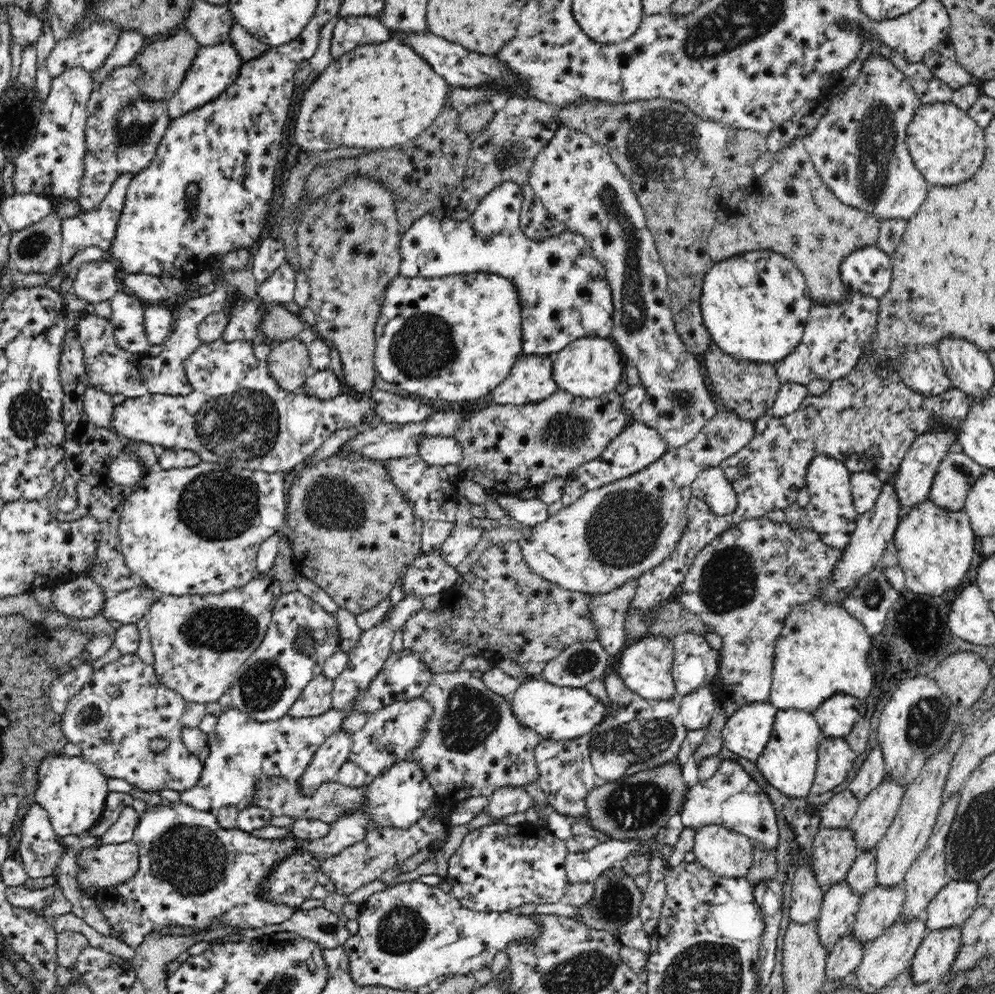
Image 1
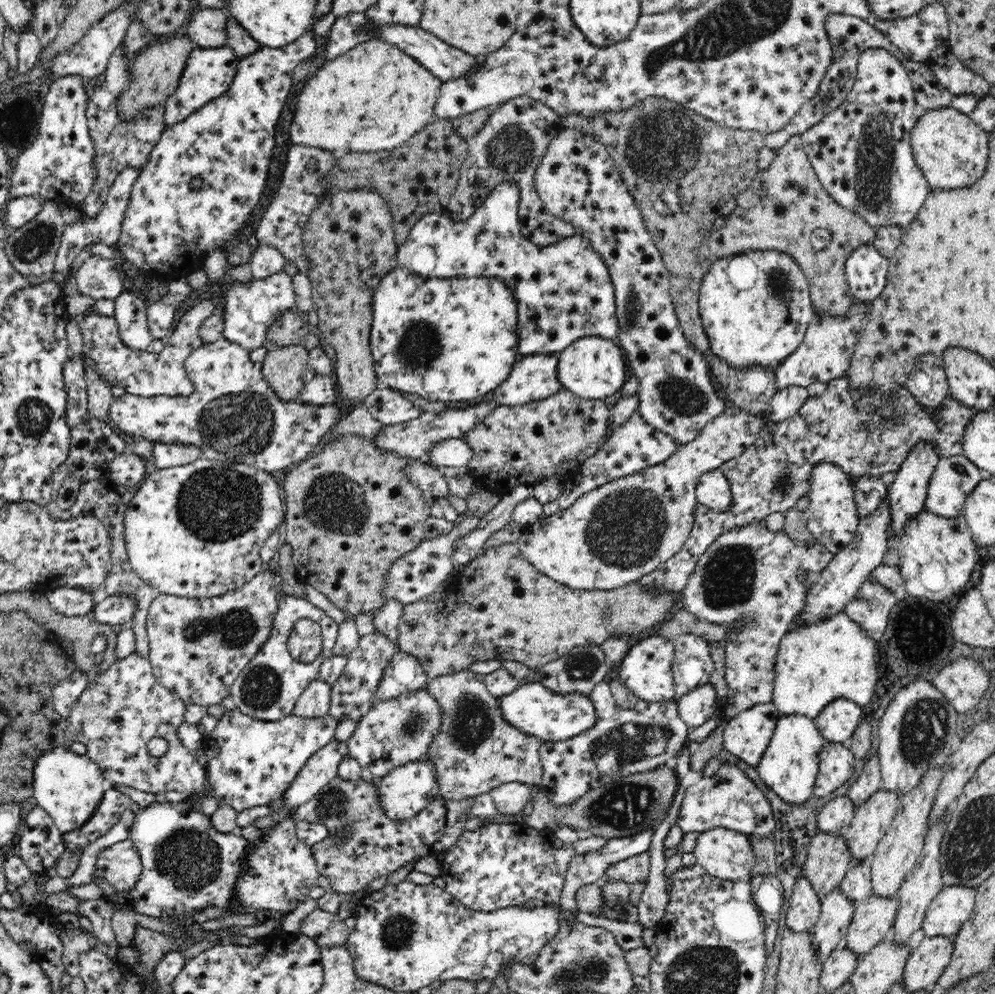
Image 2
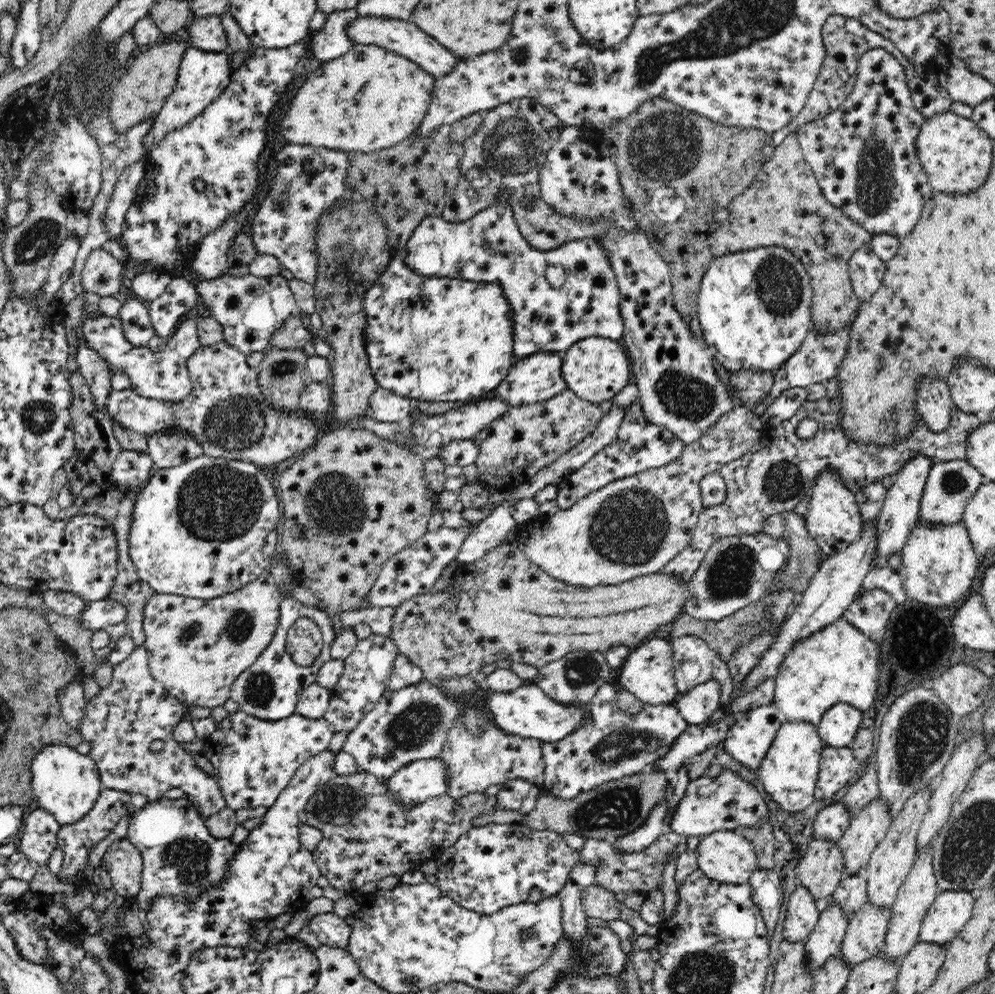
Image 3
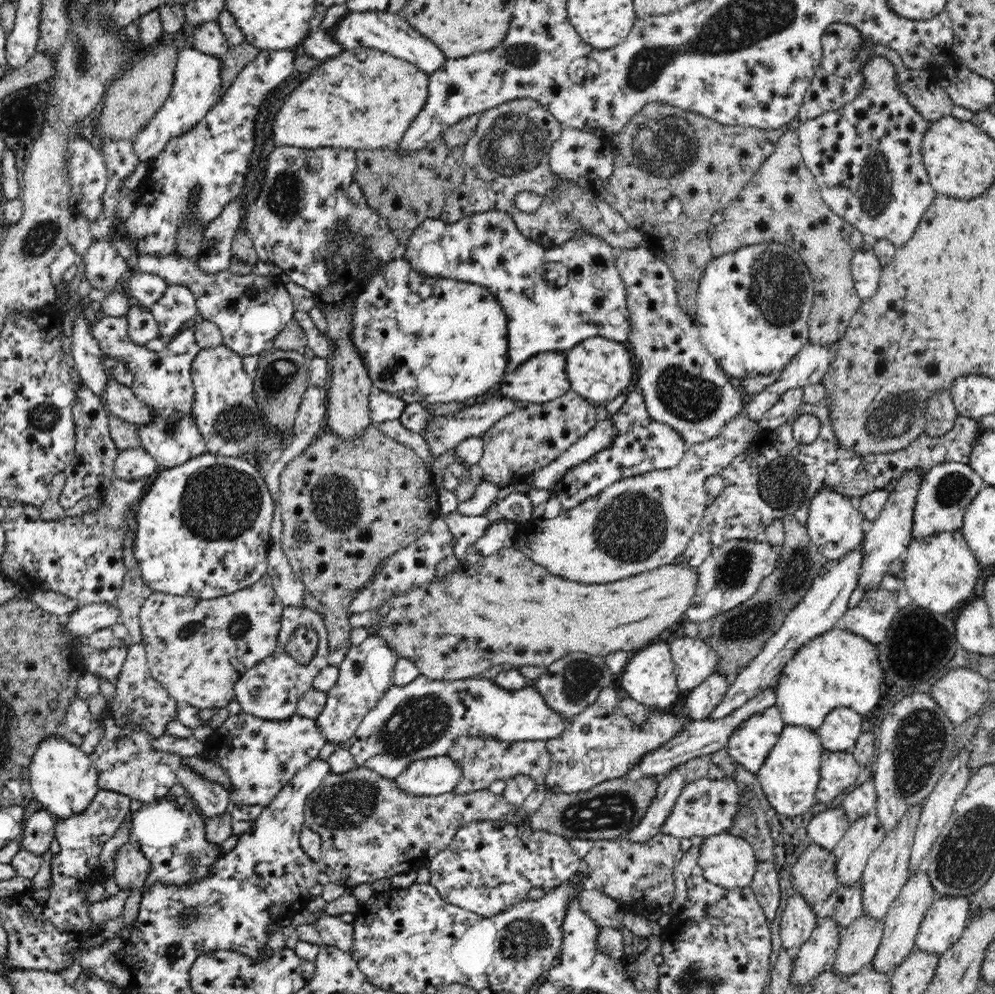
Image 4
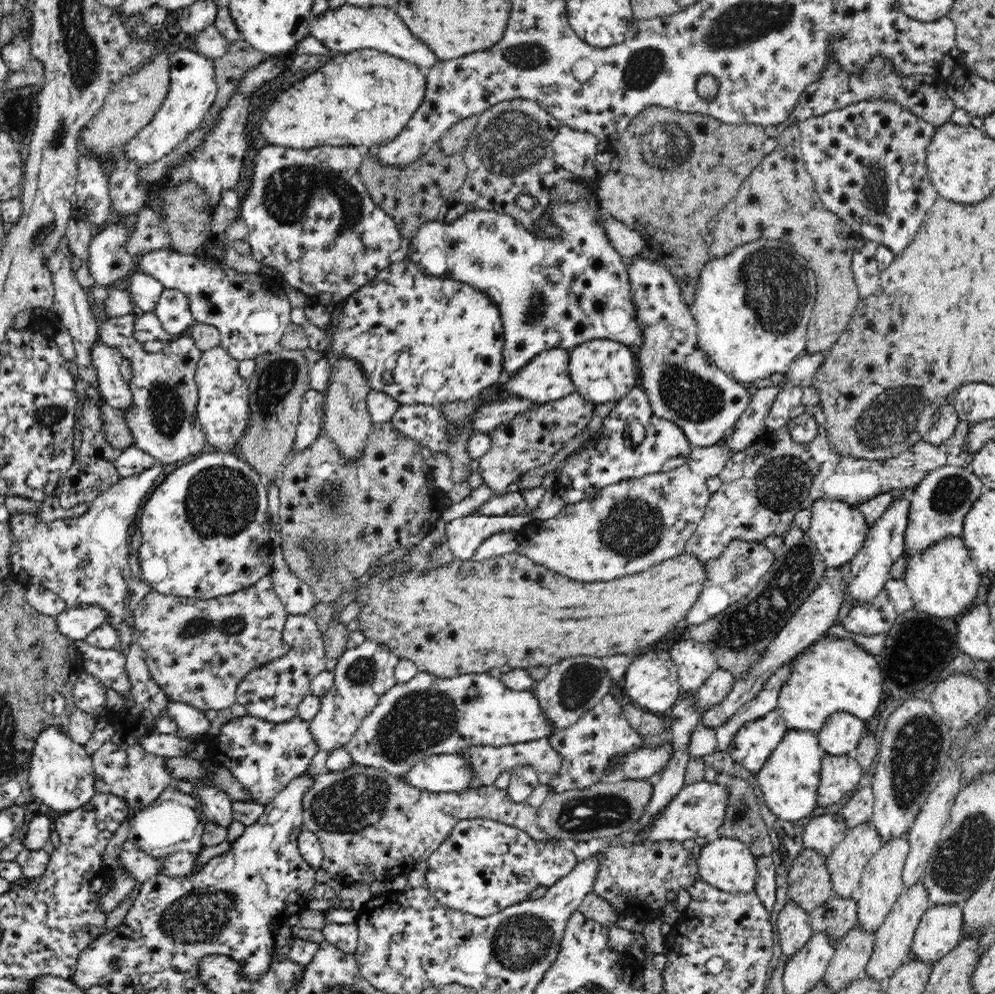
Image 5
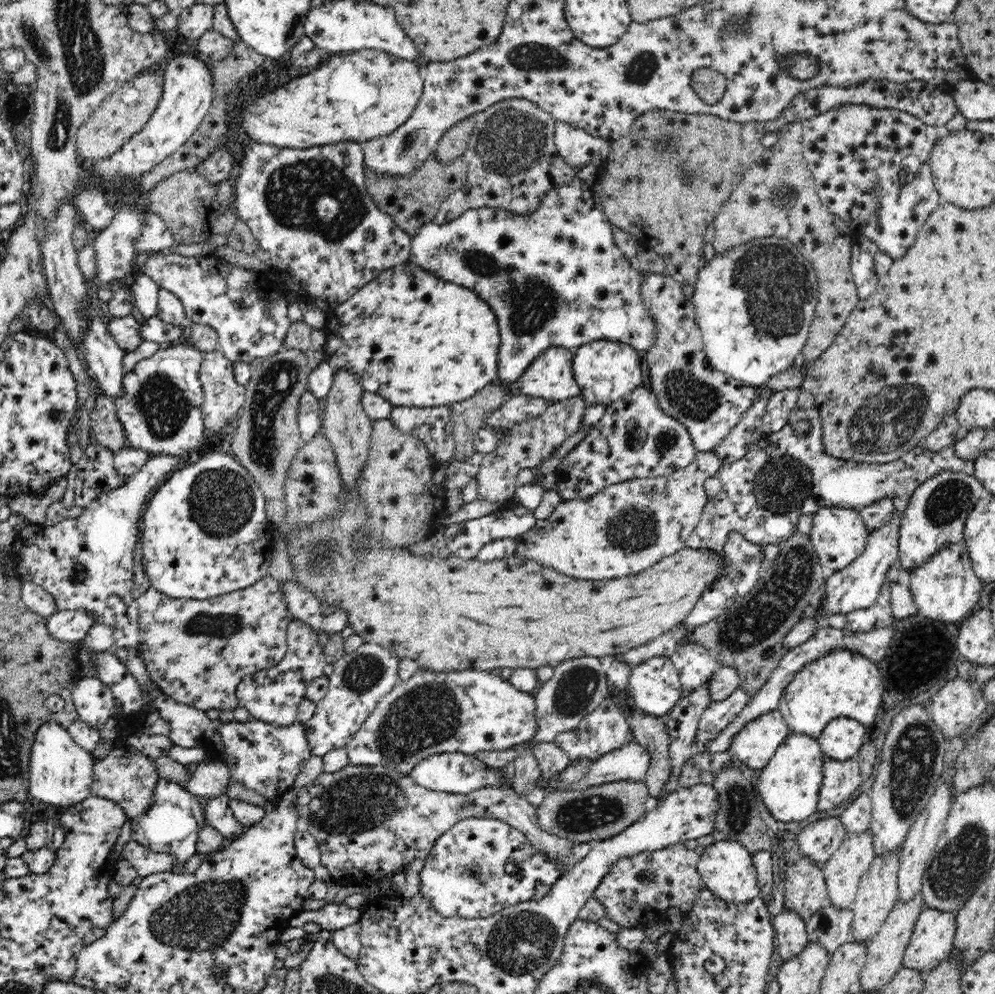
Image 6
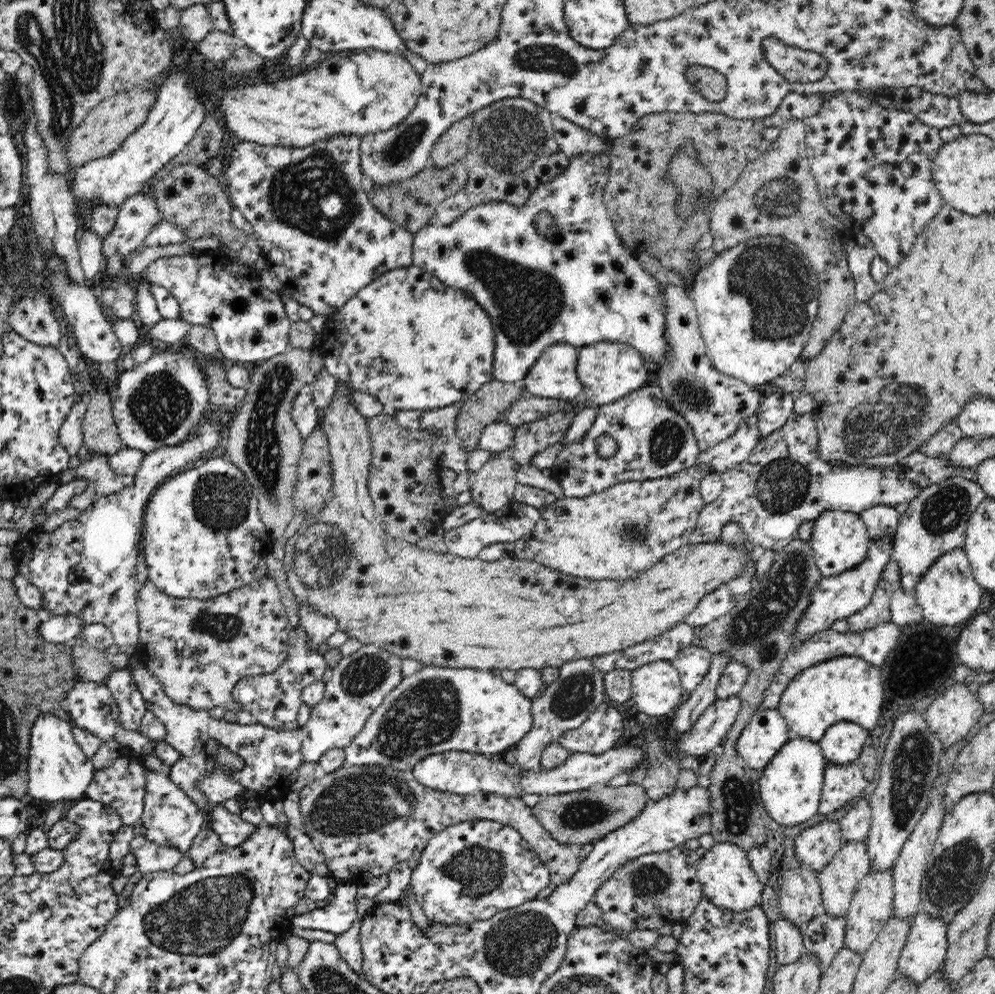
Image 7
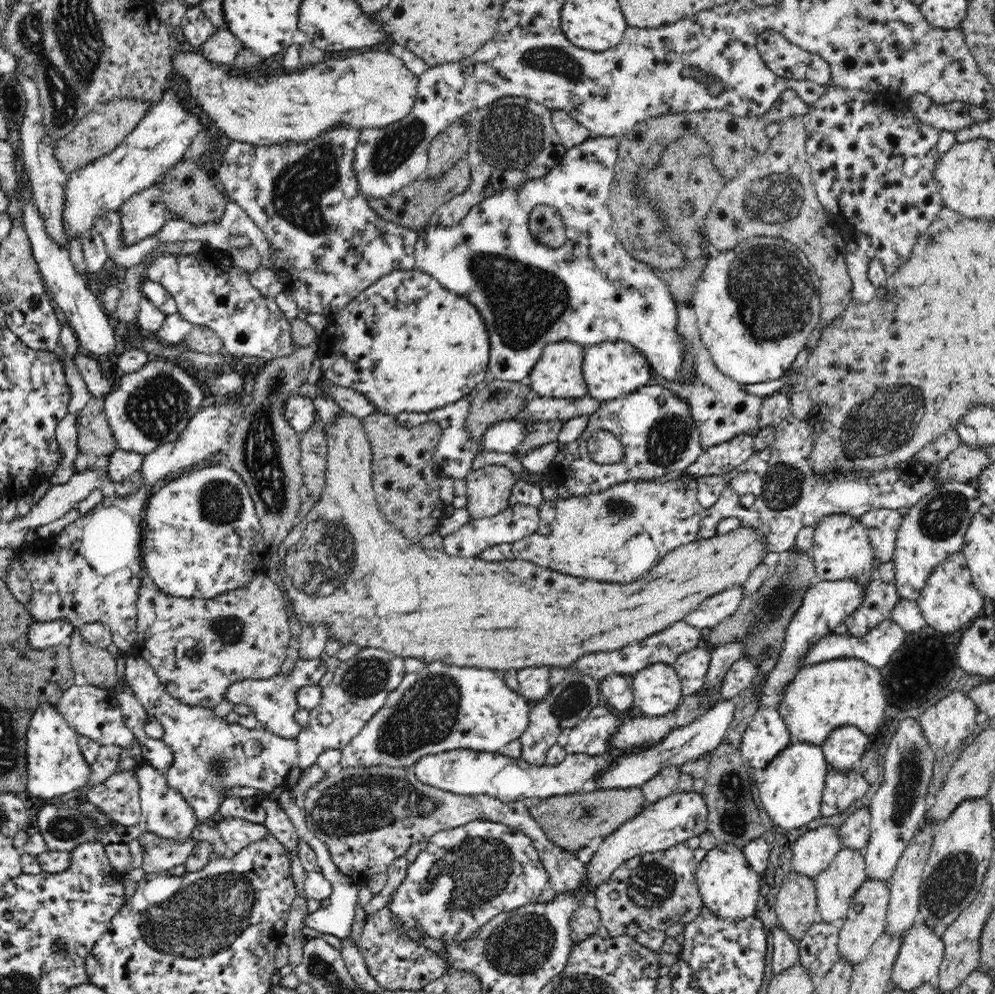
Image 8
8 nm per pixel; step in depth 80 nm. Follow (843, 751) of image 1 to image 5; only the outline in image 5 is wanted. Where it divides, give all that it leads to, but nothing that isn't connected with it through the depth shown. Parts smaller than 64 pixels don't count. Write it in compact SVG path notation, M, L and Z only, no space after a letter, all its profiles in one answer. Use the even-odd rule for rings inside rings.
M854 755L822 757L821 779L817 790L817 806L831 806L842 800L862 778L860 763Z

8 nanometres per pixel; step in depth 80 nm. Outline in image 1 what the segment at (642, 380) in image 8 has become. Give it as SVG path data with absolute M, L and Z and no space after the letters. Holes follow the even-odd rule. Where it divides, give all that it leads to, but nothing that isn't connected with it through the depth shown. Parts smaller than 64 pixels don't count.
M584 337L573 340L566 348L553 355L554 381L558 389L574 397L596 399L610 394L624 382L624 356L619 348L606 337Z

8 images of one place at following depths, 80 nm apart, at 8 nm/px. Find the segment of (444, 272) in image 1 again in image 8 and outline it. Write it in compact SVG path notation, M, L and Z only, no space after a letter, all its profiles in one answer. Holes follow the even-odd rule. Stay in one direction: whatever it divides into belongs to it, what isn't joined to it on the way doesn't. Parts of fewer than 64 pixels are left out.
M588 136L584 142L566 149L560 162L542 178L528 178L522 184L498 190L494 196L475 204L453 227L424 226L417 231L416 268L435 278L444 289L466 297L482 315L488 331L489 371L496 379L527 381L544 347L550 343L570 341L591 347L625 341L640 350L654 372L669 384L684 386L696 382L696 371L692 373L692 366L688 369L685 364L687 348L677 331L677 306L668 285L648 263L634 260L610 228L612 220L607 198L616 174L618 147L616 136ZM537 204L547 204L564 212L568 220L568 236L576 240L574 246L566 244L554 252L554 248L532 240L528 214Z

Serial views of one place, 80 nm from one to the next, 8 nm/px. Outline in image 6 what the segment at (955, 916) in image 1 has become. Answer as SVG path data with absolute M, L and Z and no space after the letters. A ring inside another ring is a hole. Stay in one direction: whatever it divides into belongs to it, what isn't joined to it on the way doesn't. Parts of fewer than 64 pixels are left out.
M924 908L902 958L902 966L926 977L936 965L950 957L956 931L955 914Z

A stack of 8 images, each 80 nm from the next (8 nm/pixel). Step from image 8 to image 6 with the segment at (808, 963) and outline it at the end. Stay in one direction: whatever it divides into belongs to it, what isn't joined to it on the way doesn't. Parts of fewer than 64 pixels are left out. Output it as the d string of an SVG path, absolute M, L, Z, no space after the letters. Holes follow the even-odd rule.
M825 903L810 919L805 921L808 944L818 944L826 949L828 956L843 944L851 942L852 909L836 909Z

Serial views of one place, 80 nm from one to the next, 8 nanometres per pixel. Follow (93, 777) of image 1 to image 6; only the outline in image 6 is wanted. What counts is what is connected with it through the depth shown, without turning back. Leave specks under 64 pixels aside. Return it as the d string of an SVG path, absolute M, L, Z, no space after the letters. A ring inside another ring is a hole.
M54 721L40 724L34 736L29 760L29 794L51 807L72 806L90 794L95 761L61 724Z

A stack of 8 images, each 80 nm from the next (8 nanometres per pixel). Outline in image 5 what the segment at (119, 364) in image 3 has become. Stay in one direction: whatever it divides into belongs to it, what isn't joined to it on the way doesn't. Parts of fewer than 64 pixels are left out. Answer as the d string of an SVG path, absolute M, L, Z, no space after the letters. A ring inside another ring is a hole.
M135 315L109 317L99 324L99 340L120 351L123 358L129 358L132 379L128 382L132 391L132 405L122 413L128 429L132 432L133 445L157 461L175 467L192 459L205 450L207 439L197 416L199 384L195 379L197 364L203 355L188 336L166 343L156 353L144 351L142 343L133 337Z

